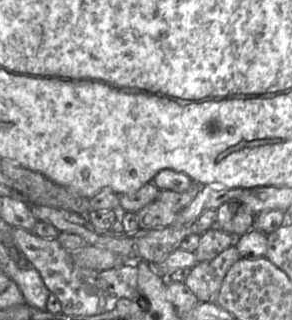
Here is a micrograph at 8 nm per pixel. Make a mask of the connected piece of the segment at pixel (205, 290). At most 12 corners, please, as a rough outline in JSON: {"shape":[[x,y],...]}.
{"shape":[[232,244],[198,262],[184,283],[200,302],[217,303],[228,270],[242,258]]}

